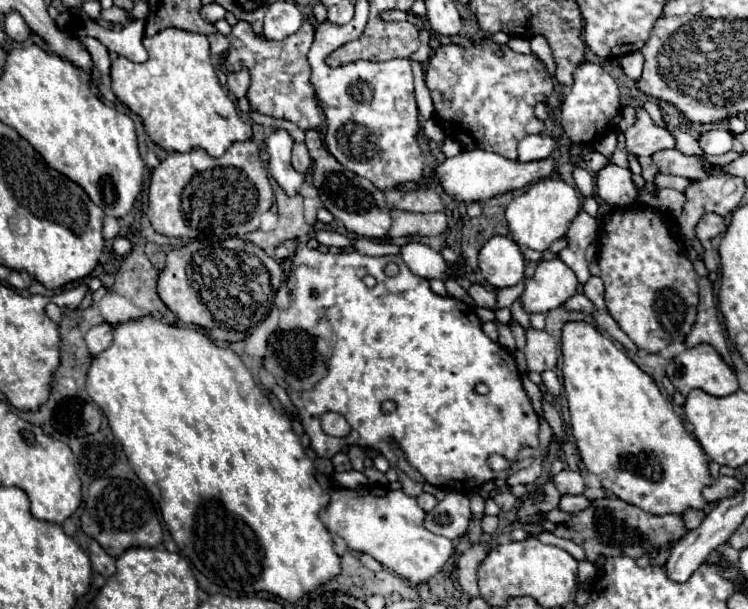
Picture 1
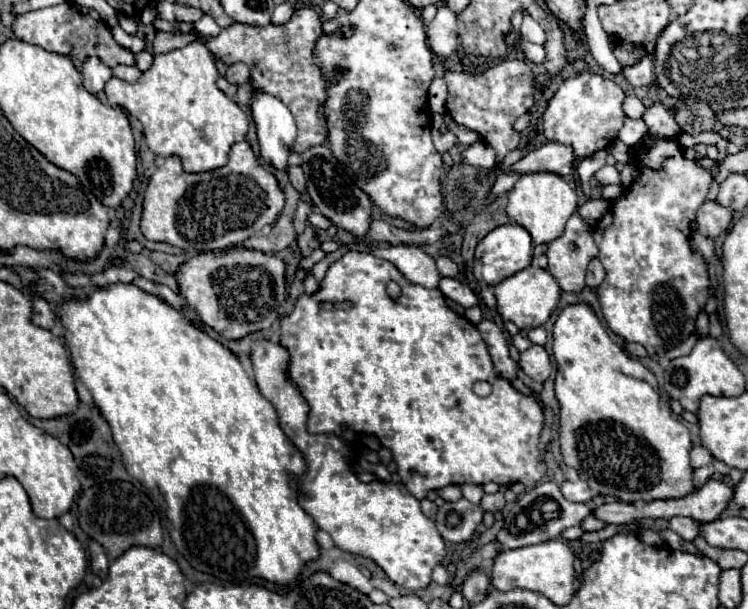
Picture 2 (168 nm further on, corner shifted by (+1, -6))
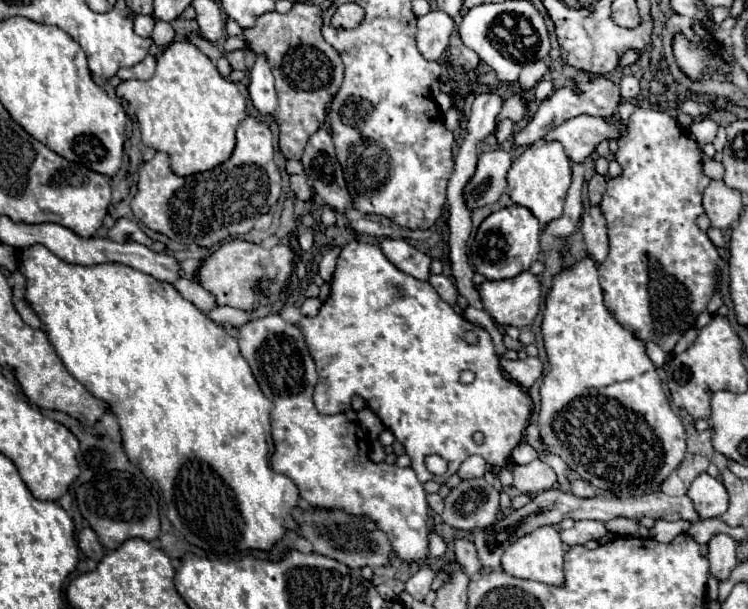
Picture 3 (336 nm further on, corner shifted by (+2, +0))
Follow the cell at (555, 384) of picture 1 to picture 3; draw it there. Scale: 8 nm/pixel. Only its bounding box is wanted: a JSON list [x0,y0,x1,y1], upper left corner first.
[514,443,538,465]

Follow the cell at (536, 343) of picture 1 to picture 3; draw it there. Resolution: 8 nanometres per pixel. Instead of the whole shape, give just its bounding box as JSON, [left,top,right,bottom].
[502,357,544,387]

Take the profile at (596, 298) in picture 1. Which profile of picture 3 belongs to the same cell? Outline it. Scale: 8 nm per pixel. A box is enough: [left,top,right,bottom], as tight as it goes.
[580,207,608,263]

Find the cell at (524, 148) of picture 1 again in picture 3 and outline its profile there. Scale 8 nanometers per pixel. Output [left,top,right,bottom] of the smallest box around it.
[464,149,512,207]

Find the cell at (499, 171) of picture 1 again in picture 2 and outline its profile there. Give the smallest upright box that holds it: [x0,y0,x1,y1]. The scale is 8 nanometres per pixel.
[511,141,577,177]

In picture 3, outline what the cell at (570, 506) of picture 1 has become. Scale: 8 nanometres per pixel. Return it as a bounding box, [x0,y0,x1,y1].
[688,473,728,519]

